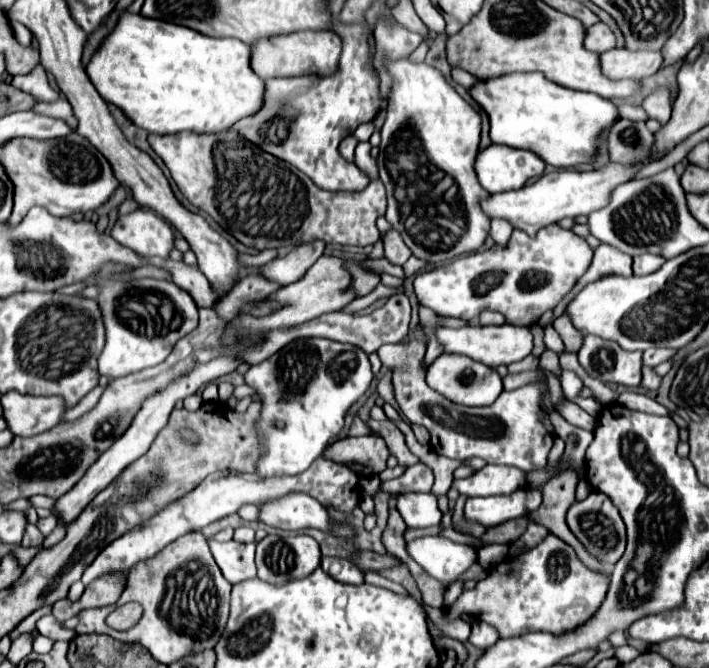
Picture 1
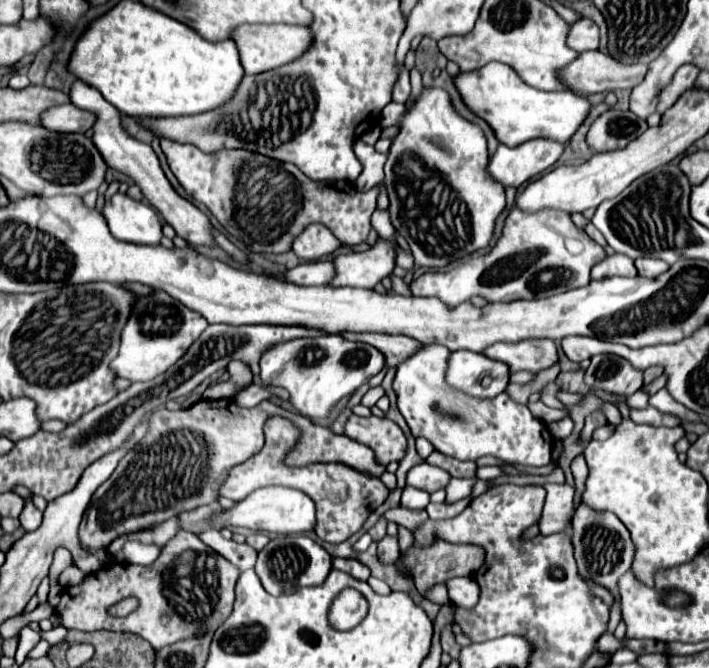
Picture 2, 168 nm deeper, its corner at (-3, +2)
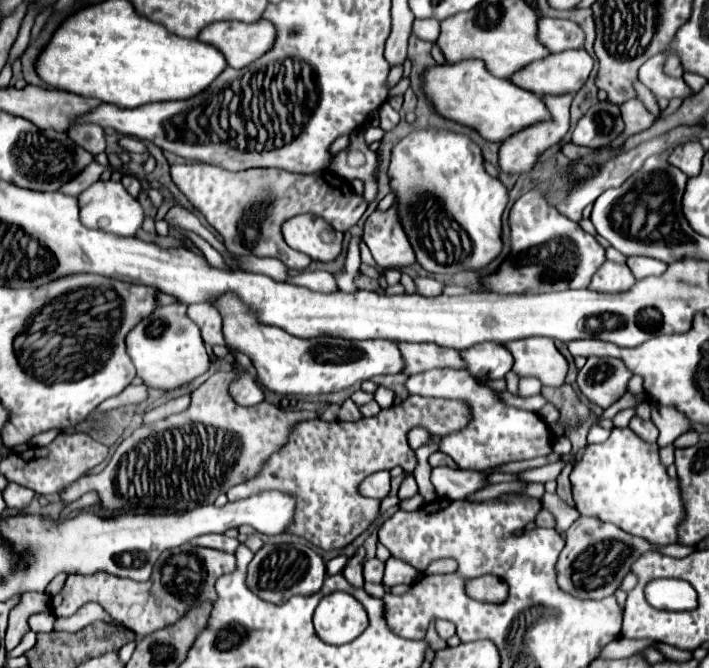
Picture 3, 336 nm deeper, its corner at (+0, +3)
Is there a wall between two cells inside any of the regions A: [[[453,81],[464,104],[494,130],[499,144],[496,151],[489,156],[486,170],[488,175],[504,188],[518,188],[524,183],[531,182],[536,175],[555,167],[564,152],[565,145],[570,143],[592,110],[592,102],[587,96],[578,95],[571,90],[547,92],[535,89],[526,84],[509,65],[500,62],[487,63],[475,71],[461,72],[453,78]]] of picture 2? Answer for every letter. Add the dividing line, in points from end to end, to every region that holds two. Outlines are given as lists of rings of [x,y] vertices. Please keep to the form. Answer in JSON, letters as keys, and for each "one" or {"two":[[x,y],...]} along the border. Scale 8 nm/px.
{"A":{"two":[[499,144],[502,143],[510,147],[522,144],[531,138],[546,138],[564,145]]}}

